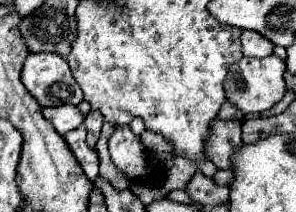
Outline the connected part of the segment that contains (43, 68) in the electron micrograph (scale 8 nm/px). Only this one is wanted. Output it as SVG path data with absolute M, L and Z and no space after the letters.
M29 54L21 80L41 106L77 106L83 100L67 60L59 54Z

